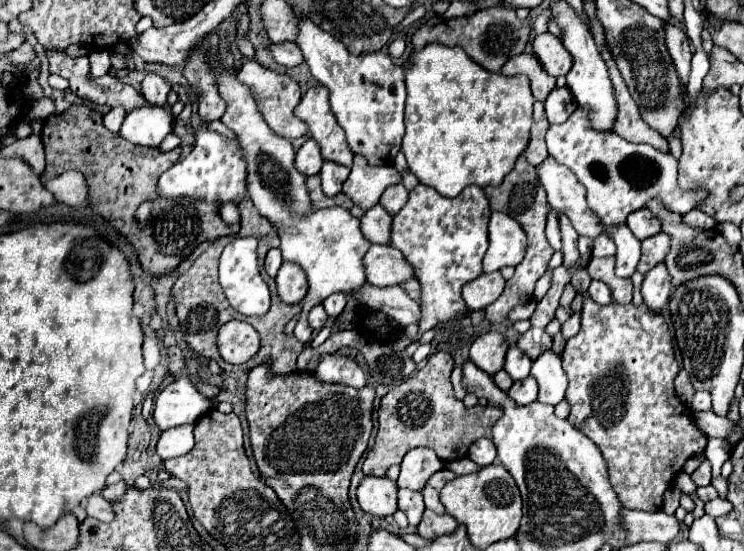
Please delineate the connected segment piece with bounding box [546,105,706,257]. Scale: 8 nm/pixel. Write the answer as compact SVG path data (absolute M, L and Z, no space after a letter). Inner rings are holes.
M578 107L566 123L550 125L546 133L548 153L556 157L558 163L566 165L578 181L586 187L588 207L600 219L602 233L594 239L592 257L608 257L616 255L616 245L608 235L610 227L624 225L626 217L632 211L644 209L646 201L658 199L666 209L674 213L686 213L694 209L706 195L706 191L682 191L676 183L678 175L678 159L672 153L650 147L648 143L630 143L616 135L614 131L598 131L590 123L588 107Z

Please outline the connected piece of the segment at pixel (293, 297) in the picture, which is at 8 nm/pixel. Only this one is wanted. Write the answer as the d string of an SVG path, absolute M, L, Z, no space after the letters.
M284 261L278 275L276 275L278 295L284 303L300 303L308 291L306 275L296 263Z

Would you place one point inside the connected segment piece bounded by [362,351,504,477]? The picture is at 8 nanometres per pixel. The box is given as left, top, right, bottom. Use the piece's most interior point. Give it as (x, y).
(423, 411)

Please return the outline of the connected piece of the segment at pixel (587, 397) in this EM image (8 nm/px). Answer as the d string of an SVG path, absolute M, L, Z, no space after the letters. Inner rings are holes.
M558 213L558 221L560 221L560 233L562 233L562 253L564 253L564 267L568 267L568 271L572 273L572 285L576 289L576 293L580 293L584 297L584 305L582 305L582 329L578 335L574 335L568 343L566 343L566 349L562 353L562 365L564 365L564 371L568 375L568 389L566 389L566 401L570 403L570 415L568 415L568 421L580 429L586 437L590 437L596 447L602 451L604 459L606 459L606 465L608 465L608 475L610 475L610 483L614 487L614 491L618 493L622 505L626 509L638 509L638 511L656 511L662 507L662 495L664 491L672 485L672 477L676 473L680 473L684 461L696 453L702 453L704 447L706 447L706 435L698 431L698 427L694 425L694 419L692 419L692 413L690 409L676 397L674 393L674 377L676 373L680 371L678 363L676 363L676 357L674 357L674 347L672 347L672 335L670 335L670 329L668 325L664 323L664 317L662 315L652 315L652 311L648 311L648 307L640 305L640 307L634 307L632 303L630 305L600 305L600 303L594 303L588 295L588 283L592 281L586 267L580 267L580 253L578 253L578 233L574 231L570 219L564 215L564 213Z

